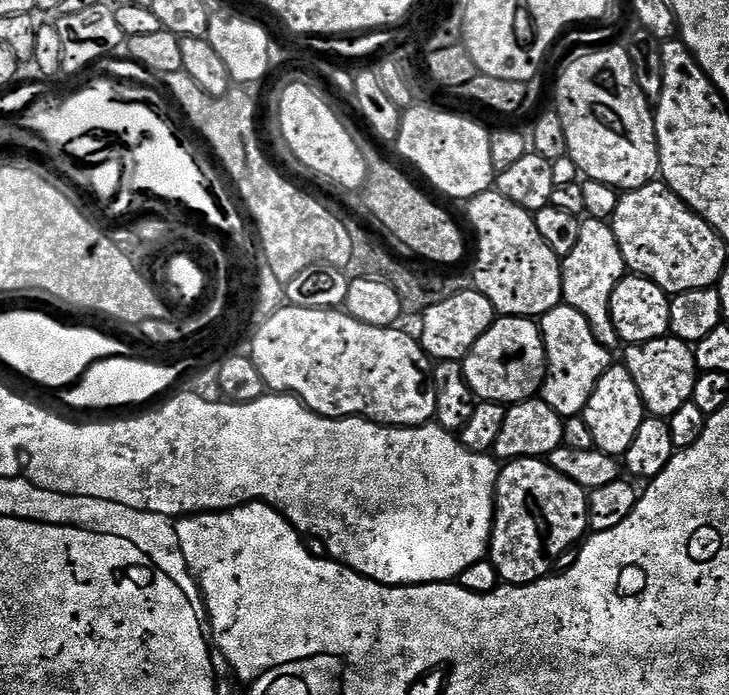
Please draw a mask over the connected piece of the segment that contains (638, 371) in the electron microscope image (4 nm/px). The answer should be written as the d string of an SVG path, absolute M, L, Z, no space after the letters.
M669 334L650 342L627 345L623 352L622 362L630 370L634 382L638 382L638 394L642 394L645 409L651 415L670 418L691 401L698 377L693 345Z

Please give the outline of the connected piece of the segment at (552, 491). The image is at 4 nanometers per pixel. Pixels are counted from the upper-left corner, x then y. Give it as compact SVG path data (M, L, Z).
M541 457L507 461L496 483L496 516L489 548L490 561L505 585L534 584L543 580L556 567L556 562L589 531L589 495L570 478L566 478L551 463Z

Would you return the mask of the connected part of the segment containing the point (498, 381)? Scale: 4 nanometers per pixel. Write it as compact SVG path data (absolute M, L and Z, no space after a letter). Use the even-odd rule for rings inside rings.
M500 316L496 323L488 327L486 334L474 342L470 354L464 357L462 363L464 377L481 401L492 400L496 404L511 406L519 400L533 399L541 391L546 371L544 335L540 333L539 323L527 316Z

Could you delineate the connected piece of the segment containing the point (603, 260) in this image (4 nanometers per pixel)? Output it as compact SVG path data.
M585 219L578 242L570 254L563 257L562 270L563 303L569 304L578 314L590 322L598 342L609 350L621 347L622 341L610 314L610 298L614 294L614 286L626 275L622 250L618 246L618 238L614 238L614 230L608 220Z

